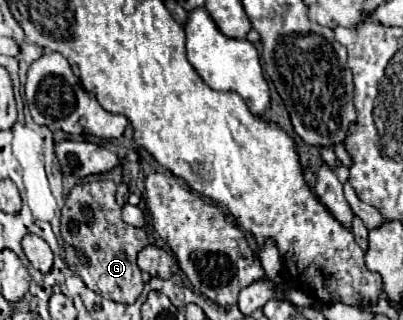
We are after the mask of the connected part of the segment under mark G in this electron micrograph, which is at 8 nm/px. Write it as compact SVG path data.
M93 180L73 186L61 210L61 238L69 268L87 288L113 302L133 304L143 290L137 254L151 246L151 242L143 228L127 226L121 220L121 206L115 202L115 190L117 186L111 180Z

